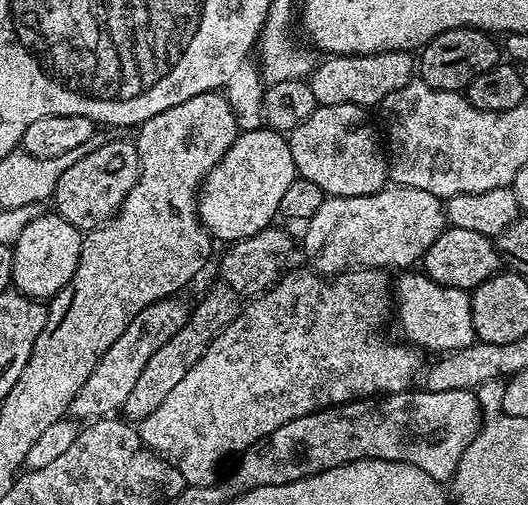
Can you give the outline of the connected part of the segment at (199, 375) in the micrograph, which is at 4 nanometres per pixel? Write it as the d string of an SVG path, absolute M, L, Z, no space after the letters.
M310 268L305 269L294 271L291 269L289 272L283 273L269 290L265 290L263 294L259 294L257 298L247 302L236 316L236 320L232 320L232 324L228 324L228 328L224 328L224 332L220 332L216 336L216 340L212 340L212 344L206 349L204 356L200 356L200 360L196 360L196 364L192 364L192 368L188 368L184 380L180 380L180 384L176 384L176 388L172 388L172 392L168 392L164 404L160 404L160 408L156 408L156 412L152 412L152 416L141 419L140 433L143 443L164 461L174 465L183 476L183 480L189 485L211 485L219 477L218 469L230 457L233 459L235 456L241 456L252 444L256 444L262 438L267 438L272 432L276 432L276 428L280 428L280 424L288 424L288 420L308 416L312 411L320 410L324 406L342 406L345 402L356 402L360 398L401 394L409 391L413 387L410 386L413 382L415 385L424 366L421 358L423 355L413 345L389 346L388 343L381 342L374 335L378 330L378 325L382 322L382 317L386 314L386 309L389 306L391 309L392 306L392 282L386 279L387 271L382 268L359 268L330 277L323 276Z

